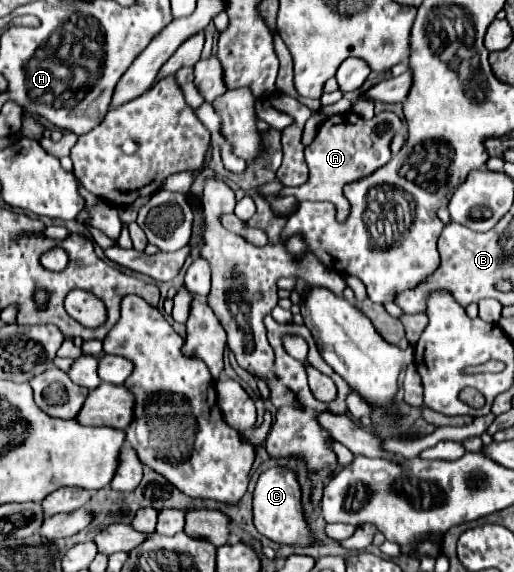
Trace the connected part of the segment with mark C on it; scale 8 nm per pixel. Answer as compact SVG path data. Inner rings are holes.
M272 467L264 471L254 489L254 525L268 539L282 545L312 545L308 525L302 517L300 487L296 475L284 467Z

